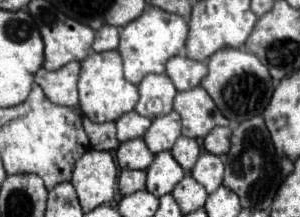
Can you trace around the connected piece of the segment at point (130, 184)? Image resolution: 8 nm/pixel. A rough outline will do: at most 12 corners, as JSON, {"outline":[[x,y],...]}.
{"outline":[[121,170],[119,192],[123,196],[145,188],[143,170]]}

